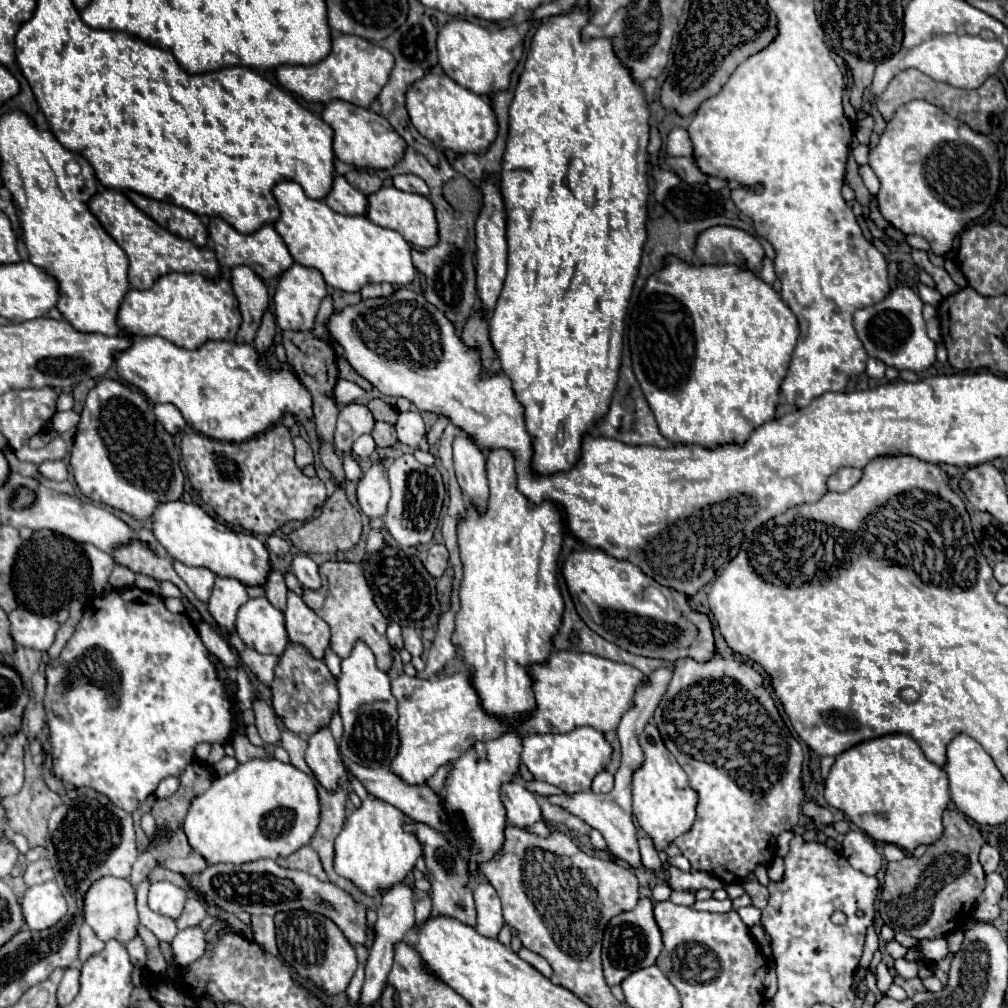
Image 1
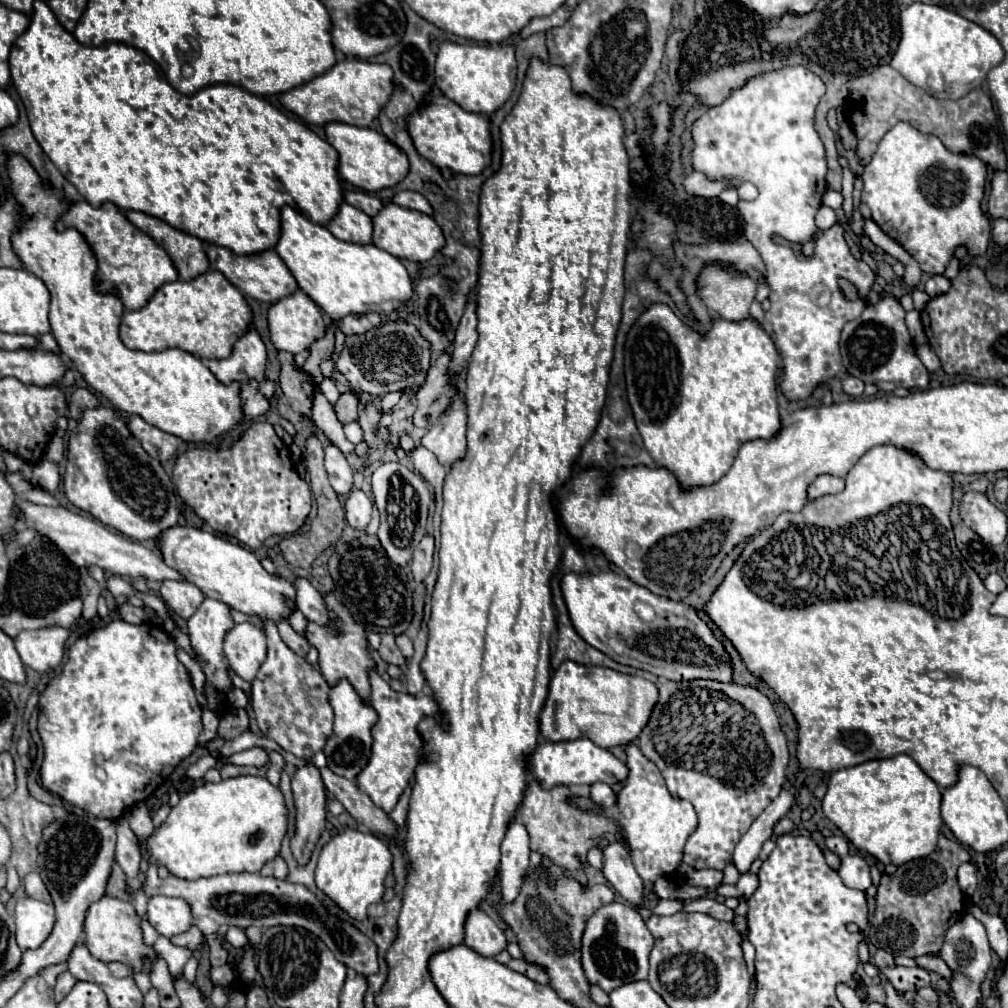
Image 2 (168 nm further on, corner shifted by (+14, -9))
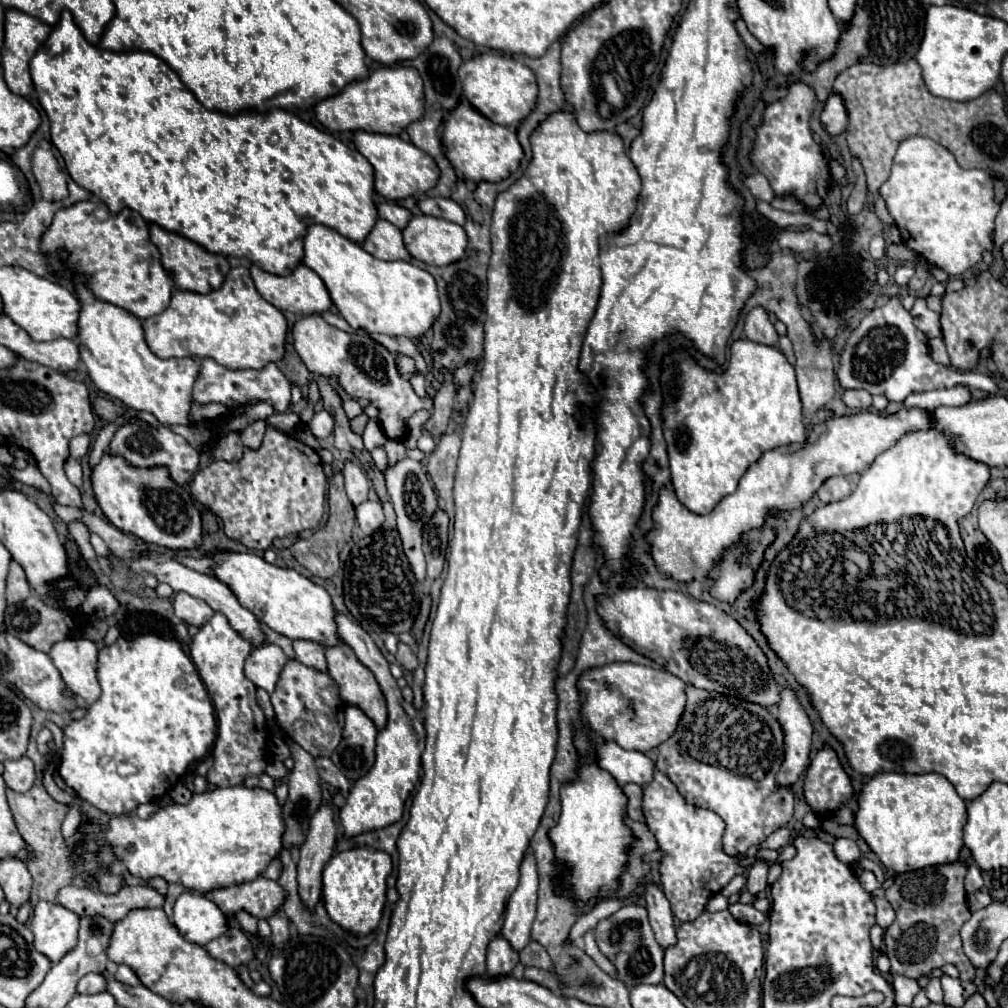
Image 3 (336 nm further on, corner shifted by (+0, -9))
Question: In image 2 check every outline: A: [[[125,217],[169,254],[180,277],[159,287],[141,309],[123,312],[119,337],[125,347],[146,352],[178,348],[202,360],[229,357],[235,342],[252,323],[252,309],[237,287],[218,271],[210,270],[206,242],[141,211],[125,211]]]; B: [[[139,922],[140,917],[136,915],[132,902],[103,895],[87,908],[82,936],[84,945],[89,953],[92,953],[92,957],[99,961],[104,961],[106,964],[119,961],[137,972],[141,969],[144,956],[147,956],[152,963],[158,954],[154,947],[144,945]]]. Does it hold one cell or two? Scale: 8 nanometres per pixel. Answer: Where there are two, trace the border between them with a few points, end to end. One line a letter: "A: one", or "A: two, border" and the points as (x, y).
A: two, border (209, 270), (188, 280), (180, 278)
B: one

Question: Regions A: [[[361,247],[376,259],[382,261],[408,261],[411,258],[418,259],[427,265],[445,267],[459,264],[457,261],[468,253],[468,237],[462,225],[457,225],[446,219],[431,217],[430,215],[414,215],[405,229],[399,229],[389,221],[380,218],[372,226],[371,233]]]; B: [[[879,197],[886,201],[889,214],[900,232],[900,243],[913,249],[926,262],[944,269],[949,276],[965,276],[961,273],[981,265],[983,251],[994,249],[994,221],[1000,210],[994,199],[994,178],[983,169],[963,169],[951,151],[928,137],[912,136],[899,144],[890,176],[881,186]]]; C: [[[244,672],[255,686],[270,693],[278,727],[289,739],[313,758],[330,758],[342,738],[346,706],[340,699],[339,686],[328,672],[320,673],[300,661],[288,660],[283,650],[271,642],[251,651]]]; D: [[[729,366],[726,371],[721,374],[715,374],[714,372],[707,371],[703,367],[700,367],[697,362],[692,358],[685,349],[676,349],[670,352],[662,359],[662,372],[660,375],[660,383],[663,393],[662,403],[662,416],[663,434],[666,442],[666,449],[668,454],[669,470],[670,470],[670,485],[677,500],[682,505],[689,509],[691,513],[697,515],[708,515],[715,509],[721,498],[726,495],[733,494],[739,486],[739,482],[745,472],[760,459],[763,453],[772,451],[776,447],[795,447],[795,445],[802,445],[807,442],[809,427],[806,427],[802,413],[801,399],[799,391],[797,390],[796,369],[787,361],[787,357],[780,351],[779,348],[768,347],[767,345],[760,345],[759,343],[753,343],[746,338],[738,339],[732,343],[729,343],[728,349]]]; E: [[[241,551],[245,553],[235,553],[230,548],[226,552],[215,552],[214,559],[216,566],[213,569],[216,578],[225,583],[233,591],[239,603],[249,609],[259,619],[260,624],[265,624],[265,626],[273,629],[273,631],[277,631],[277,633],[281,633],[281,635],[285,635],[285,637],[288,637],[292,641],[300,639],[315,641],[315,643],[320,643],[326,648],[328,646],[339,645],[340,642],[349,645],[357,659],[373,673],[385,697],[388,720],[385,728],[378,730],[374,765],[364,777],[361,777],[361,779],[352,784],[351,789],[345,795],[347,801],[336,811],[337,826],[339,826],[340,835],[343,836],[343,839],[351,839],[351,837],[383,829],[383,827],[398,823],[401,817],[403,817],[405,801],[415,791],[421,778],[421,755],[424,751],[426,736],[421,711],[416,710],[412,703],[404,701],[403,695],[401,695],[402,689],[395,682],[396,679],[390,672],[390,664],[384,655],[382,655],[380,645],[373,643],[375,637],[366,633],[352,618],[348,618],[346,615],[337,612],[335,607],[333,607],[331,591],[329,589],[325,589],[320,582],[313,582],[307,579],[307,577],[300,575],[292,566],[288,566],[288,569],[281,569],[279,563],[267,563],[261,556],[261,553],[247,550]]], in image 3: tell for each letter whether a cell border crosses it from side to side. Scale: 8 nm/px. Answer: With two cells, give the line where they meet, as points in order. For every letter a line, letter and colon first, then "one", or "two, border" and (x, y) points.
A: two, border (402, 229), (404, 245), (412, 257)
B: one
C: two, border (288, 660), (283, 665), (282, 671), (276, 680), (274, 691), (270, 694)
D: one
E: two, border (338, 612), (335, 616), (335, 623), (338, 636), (342, 641)

